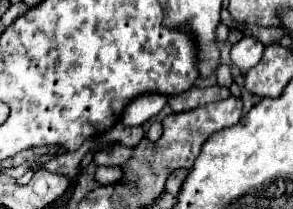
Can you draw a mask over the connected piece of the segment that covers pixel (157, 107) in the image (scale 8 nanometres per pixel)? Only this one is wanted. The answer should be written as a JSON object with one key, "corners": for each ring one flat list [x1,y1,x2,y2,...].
{"corners":[[156,94,138,96,138,98,132,100,132,104,128,104,128,108,124,110,122,124,124,124,124,126,140,126,140,124,144,124,148,118,156,116,164,106,166,106,166,96,156,96]]}

